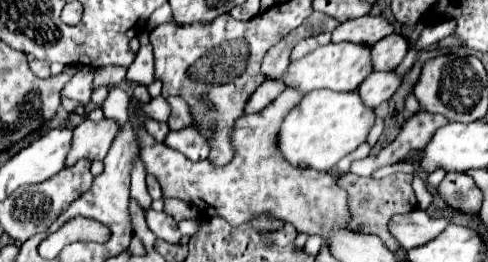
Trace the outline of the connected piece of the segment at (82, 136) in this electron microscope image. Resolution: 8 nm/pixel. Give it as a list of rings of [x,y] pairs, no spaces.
[[[84,119],[72,135],[72,147],[66,157],[66,167],[72,167],[76,161],[84,159],[104,159],[114,137],[118,133],[118,125],[112,119],[106,121],[90,121]]]

